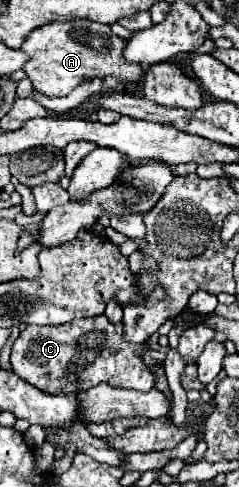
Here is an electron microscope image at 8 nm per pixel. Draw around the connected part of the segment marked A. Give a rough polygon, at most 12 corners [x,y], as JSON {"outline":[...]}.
{"outline":[[92,20],[52,22],[22,50],[32,86],[68,96],[84,80],[142,80],[122,38]]}

